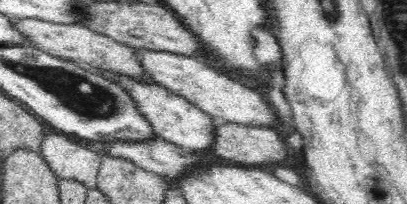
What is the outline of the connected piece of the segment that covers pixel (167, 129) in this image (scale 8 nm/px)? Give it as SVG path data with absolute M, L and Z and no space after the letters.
M99 69L97 72L101 76L105 76L107 80L119 84L135 100L139 112L151 122L156 137L179 145L179 147L187 148L189 151L205 151L205 149L210 149L211 145L213 145L217 120L199 109L196 105L193 105L190 101L187 101L184 97L179 97L166 87L159 86L155 83L153 85L147 85L132 77L115 75L110 71L104 71L104 69Z

